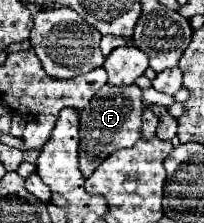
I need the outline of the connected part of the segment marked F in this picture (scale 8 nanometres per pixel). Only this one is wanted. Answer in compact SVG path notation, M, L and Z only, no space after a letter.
M137 85L117 87L117 97L93 97L89 105L79 111L79 165L85 177L89 177L103 159L123 147L133 147L141 139L141 115L143 91Z

